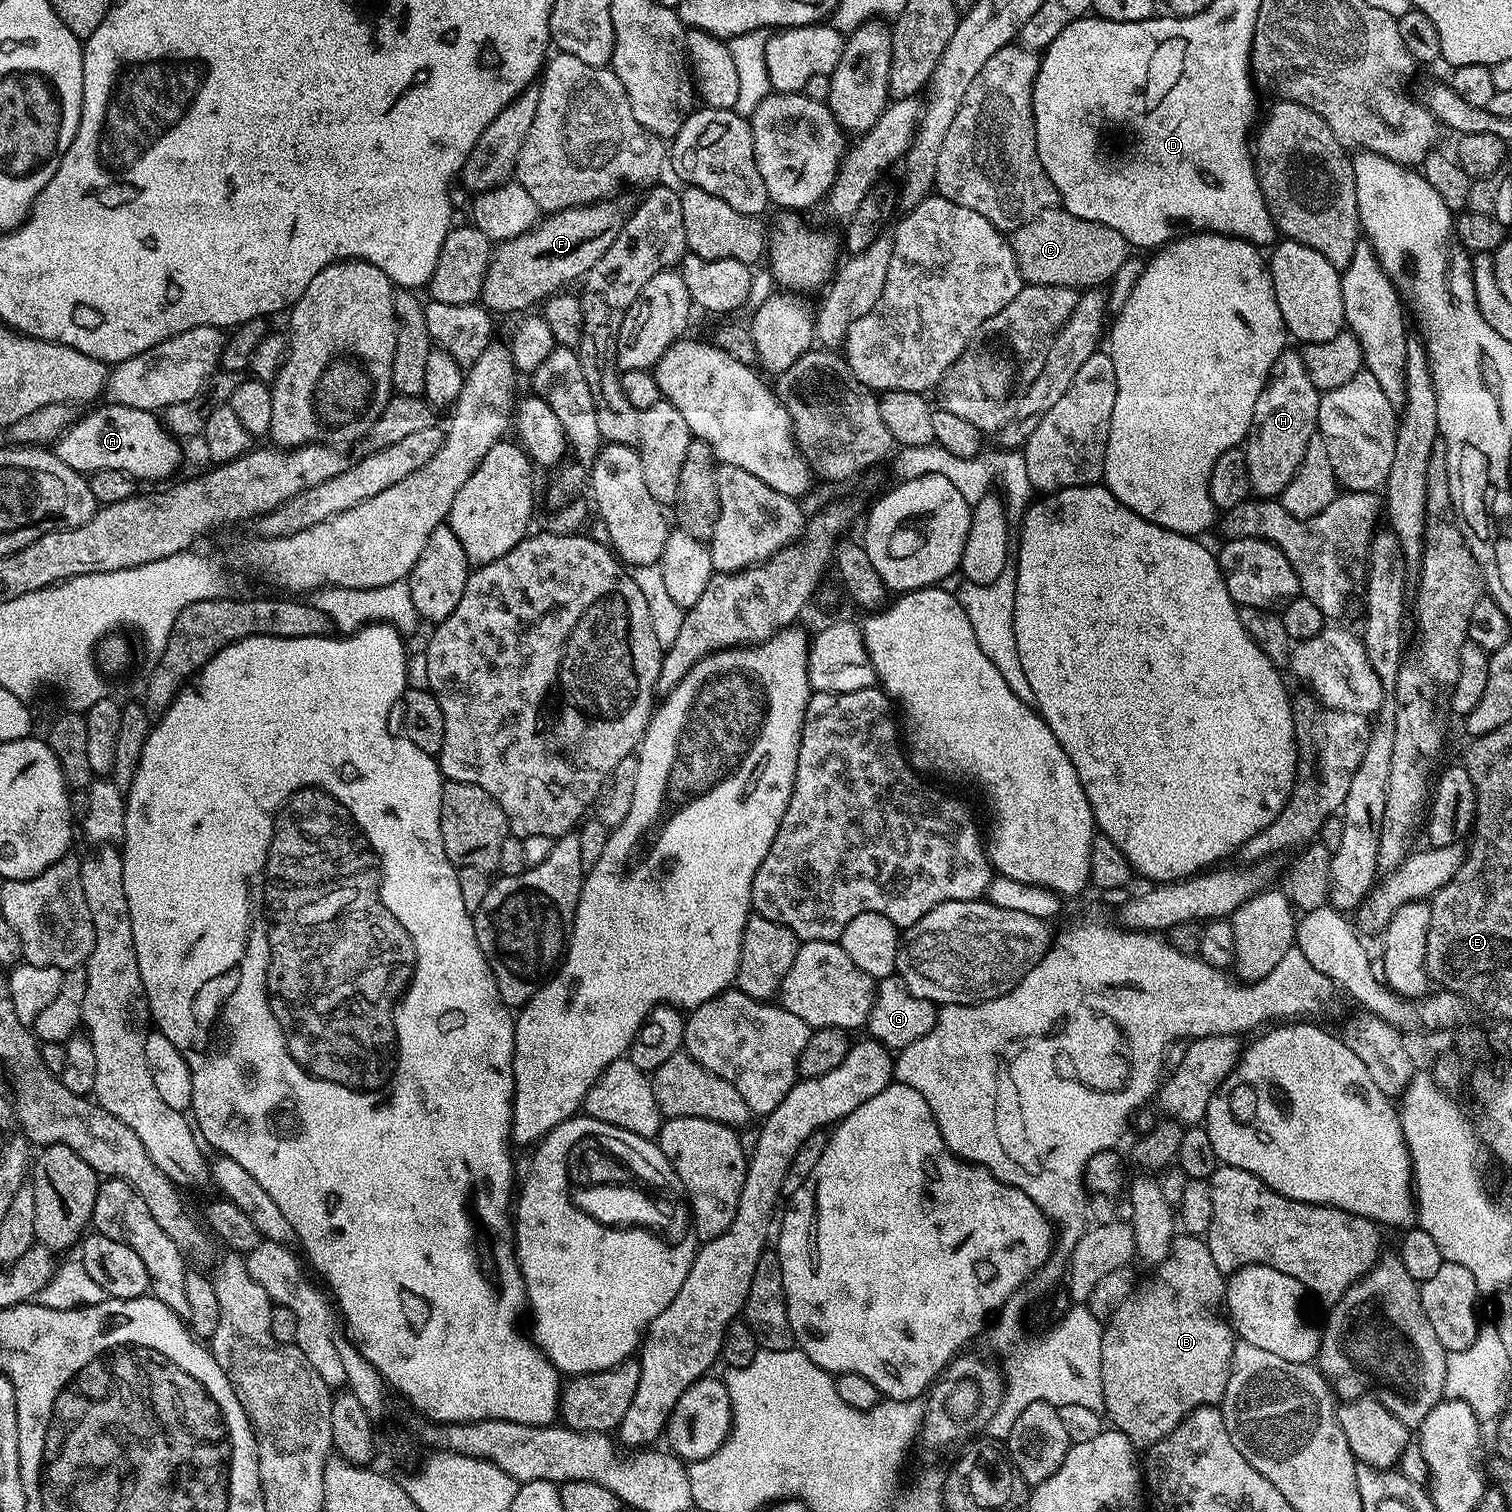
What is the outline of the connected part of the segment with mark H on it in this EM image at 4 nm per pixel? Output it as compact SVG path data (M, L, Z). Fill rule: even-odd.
M1285 350L1272 367L1271 379L1254 406L1252 430L1243 445L1252 492L1260 498L1276 498L1296 477L1308 443L1317 435L1318 402L1322 393L1310 382L1308 367L1299 351Z

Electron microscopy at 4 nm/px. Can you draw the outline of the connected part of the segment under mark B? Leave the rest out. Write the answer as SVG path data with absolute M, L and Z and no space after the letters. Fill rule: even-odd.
M1187 1234L1177 1235L1172 1241L1172 1251L1161 1264L1155 1265L1153 1272L1156 1273L1144 1285L1141 1283L1128 1297L1128 1300L1122 1302L1122 1306L1118 1306L1118 1310L1114 1310L1112 1317L1104 1324L1104 1337L1102 1338L1103 1415L1115 1431L1126 1434L1126 1438L1130 1438L1132 1445L1140 1450L1147 1450L1159 1440L1165 1440L1188 1417L1189 1412L1193 1412L1196 1408L1216 1406L1223 1401L1228 1379L1232 1373L1232 1355L1238 1343L1238 1337L1232 1331L1231 1323L1222 1315L1226 1287L1225 1273L1220 1272L1218 1266L1214 1266L1214 1258L1210 1258L1208 1245L1201 1237Z

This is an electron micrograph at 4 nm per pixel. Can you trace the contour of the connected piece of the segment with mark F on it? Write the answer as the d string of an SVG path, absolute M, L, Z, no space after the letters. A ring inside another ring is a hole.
M616 198L598 200L595 204L545 215L526 234L497 243L480 291L483 307L493 314L524 314L531 309L528 308L531 304L539 305L568 286L571 280L579 281L614 246L614 238L618 238L625 219L626 208L624 212Z

